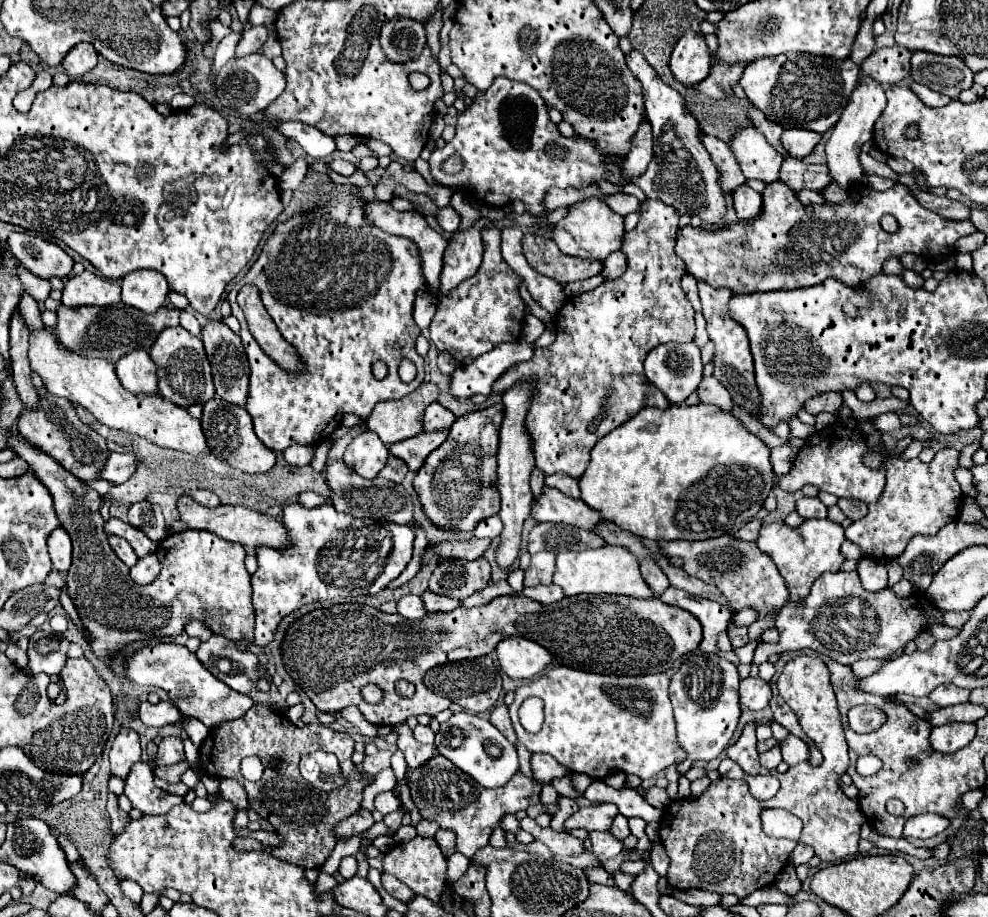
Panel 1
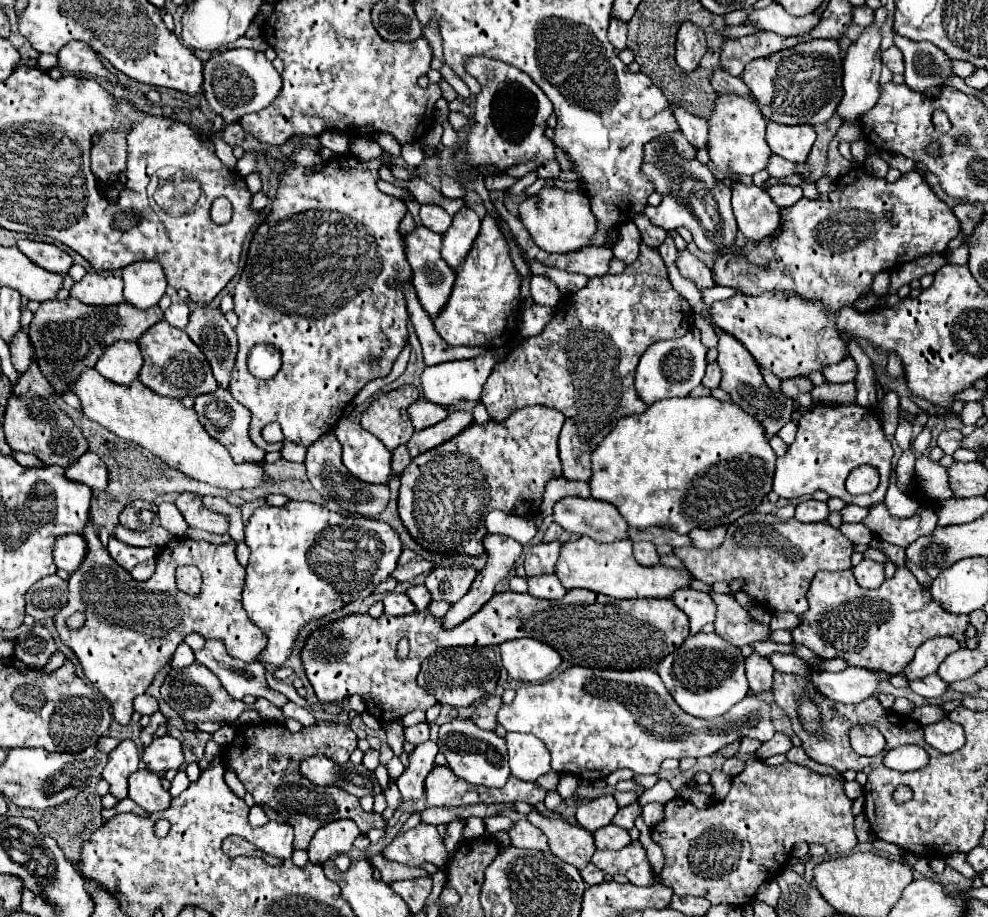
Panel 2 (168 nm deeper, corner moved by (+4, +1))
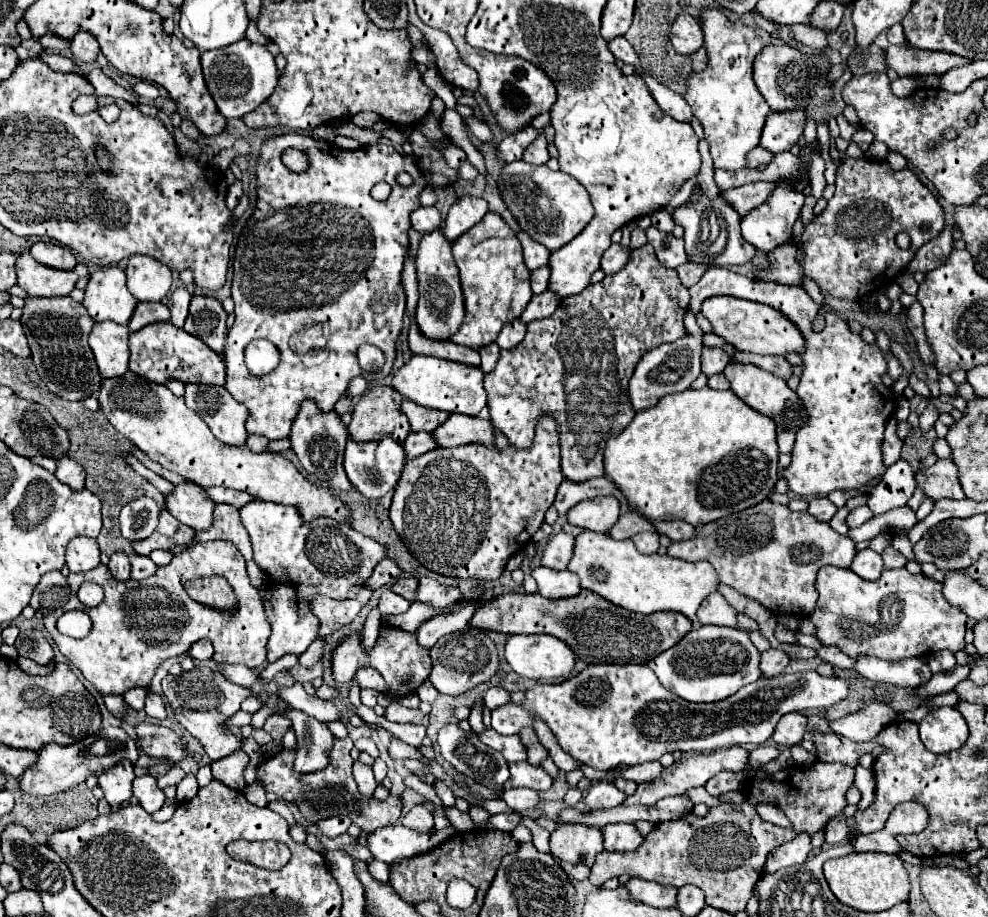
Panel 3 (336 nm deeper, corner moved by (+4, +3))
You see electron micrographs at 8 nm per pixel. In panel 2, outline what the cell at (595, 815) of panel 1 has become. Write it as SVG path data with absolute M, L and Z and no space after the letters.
M606 794L606 796L598 796L590 802L580 804L576 810L576 820L588 832L596 832L598 828L608 826L616 812L618 812L618 806L616 806L614 796Z

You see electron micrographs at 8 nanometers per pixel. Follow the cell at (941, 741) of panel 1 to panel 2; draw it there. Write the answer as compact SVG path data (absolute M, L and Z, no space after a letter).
M940 720L938 724L924 726L926 742L942 754L952 754L960 750L966 742L964 728L952 720Z

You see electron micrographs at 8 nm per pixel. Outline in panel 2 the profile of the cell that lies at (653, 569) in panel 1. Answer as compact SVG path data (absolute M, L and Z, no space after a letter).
M634 542L634 558L642 566L656 566L660 564L660 556L656 552L656 546L650 542Z

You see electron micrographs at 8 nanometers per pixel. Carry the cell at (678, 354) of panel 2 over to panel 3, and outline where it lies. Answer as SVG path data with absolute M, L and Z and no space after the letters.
M688 310L686 312L686 330L688 336L672 342L672 344L662 344L650 352L646 352L642 356L642 360L638 362L632 378L630 378L630 386L628 386L628 396L632 402L632 408L636 412L648 410L652 408L660 398L674 394L674 392L682 392L686 388L690 388L690 384L698 378L700 374L700 354L702 354L702 330L696 324L694 312Z

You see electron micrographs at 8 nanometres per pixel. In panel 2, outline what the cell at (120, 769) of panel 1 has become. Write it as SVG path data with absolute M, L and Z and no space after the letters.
M122 740L108 754L108 764L102 772L102 778L110 784L110 792L118 800L126 798L128 776L138 770L138 764L140 764L140 754L138 754L138 746L132 740Z

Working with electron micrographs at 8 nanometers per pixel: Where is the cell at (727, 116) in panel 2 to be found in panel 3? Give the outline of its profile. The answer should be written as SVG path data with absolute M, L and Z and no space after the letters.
M718 8L702 10L700 26L704 32L708 66L686 78L688 88L684 100L690 104L694 116L704 128L704 138L710 144L714 168L740 170L746 164L746 154L758 146L762 126L770 112L752 78L752 64L756 54L762 52L764 40L756 28L730 22Z

